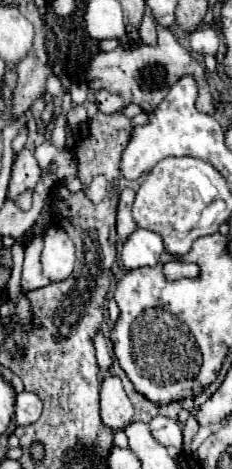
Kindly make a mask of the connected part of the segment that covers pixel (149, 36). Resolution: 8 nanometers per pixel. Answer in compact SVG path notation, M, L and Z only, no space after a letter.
M145 16L141 22L141 28L139 28L139 34L145 44L155 46L157 44L157 22L153 22L151 16Z

